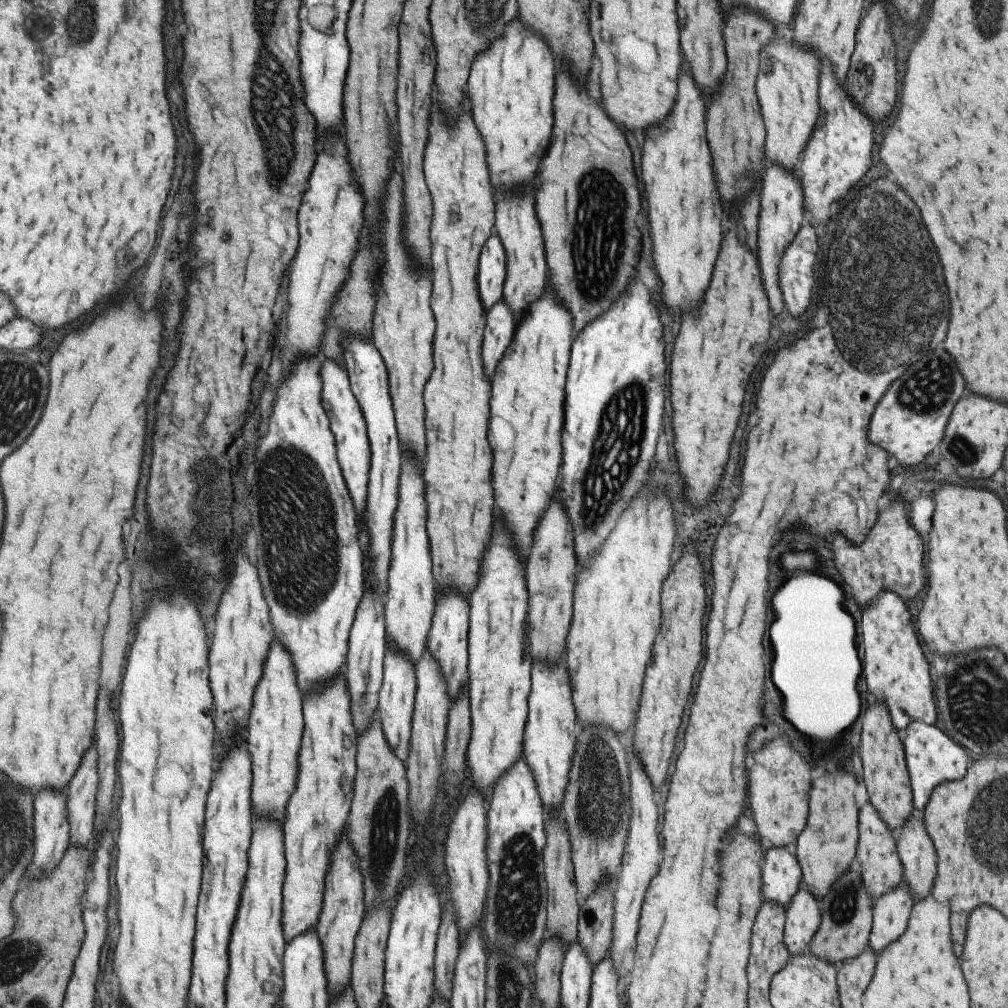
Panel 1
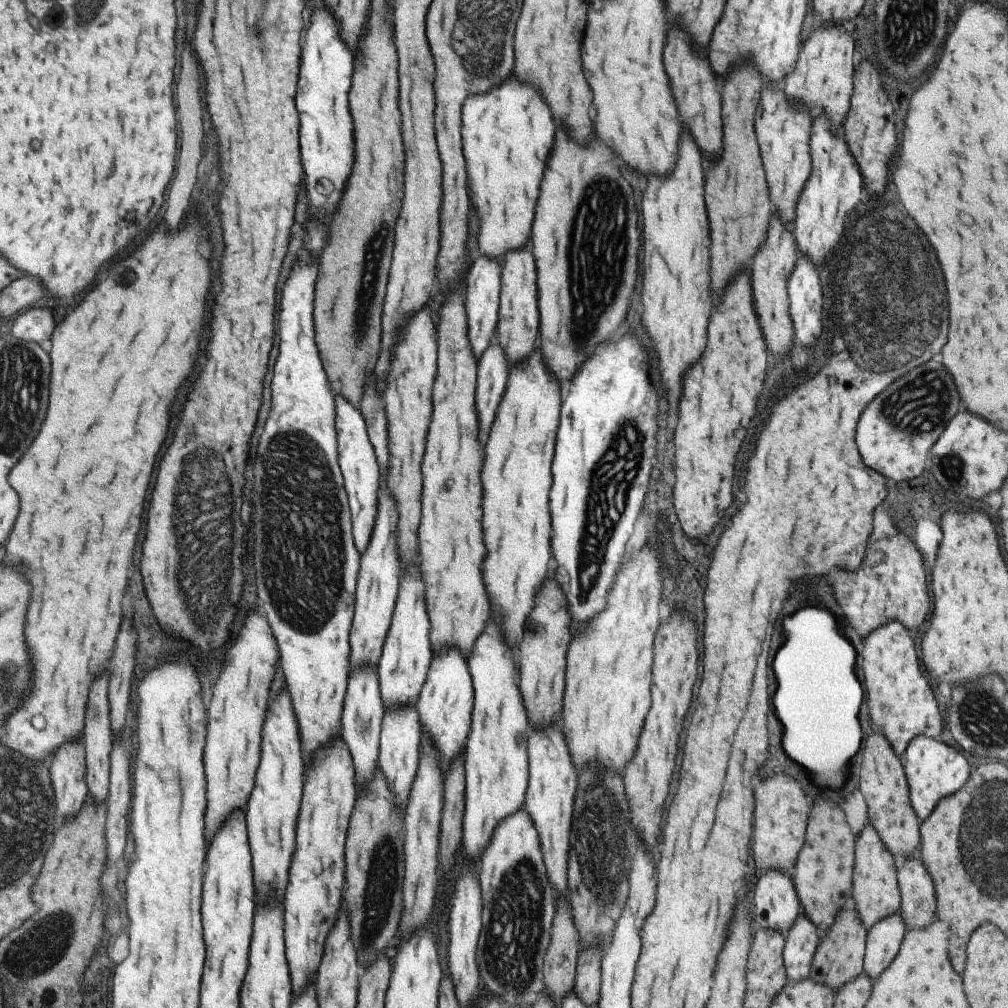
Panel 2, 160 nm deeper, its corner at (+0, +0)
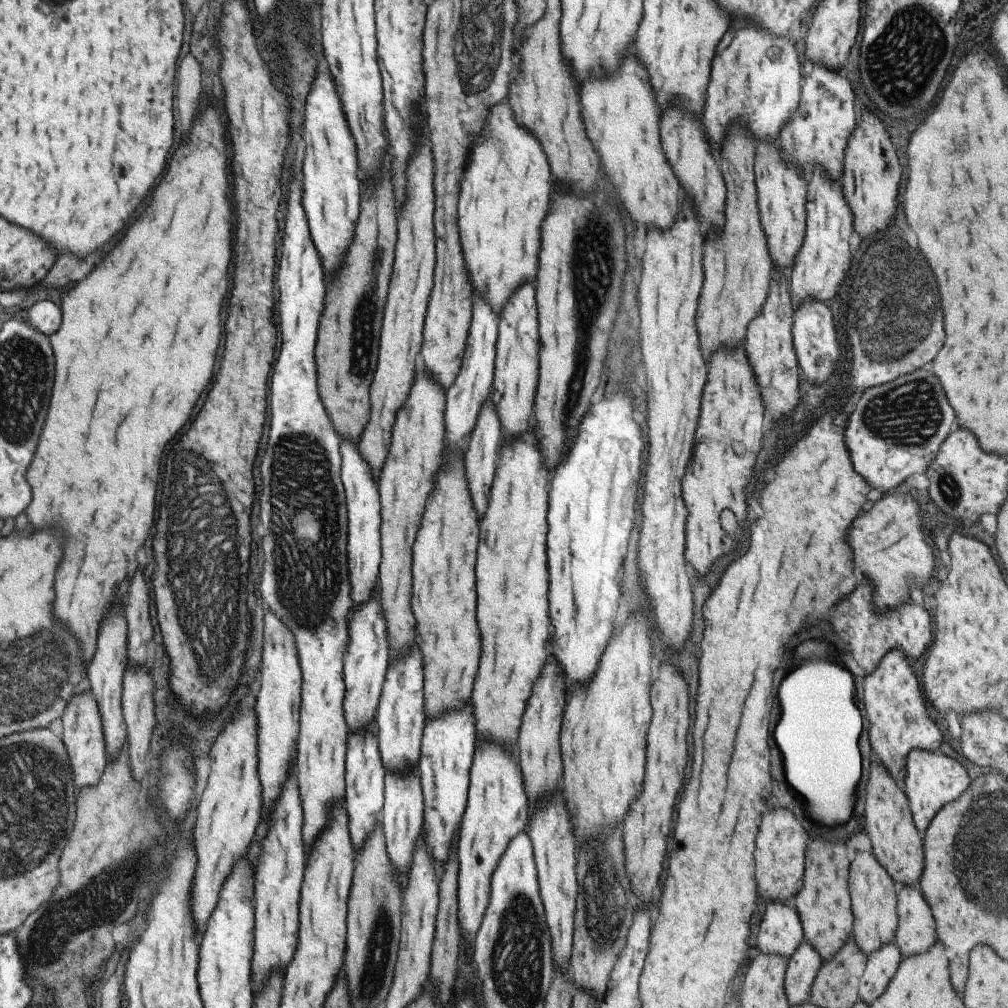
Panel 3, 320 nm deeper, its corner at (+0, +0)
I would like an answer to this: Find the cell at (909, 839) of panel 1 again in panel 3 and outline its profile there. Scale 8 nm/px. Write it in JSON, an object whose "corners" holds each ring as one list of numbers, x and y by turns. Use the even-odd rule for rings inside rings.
{"corners":[[898,886,896,891,894,944,902,958,927,952,935,942,936,926,926,900,917,886]]}

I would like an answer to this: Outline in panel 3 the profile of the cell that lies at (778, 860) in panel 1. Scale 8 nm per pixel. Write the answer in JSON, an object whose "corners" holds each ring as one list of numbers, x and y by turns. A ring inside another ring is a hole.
{"corners":[[767,902,755,938,759,953,788,959,803,940,800,920,791,903,783,906,779,902]]}

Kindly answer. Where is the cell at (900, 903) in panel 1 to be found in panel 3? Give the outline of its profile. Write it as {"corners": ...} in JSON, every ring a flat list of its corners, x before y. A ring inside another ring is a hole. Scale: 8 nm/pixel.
{"corners":[[893,941,886,942,872,952,866,958,864,971,858,982,859,1000,869,1006,885,990,902,959]]}

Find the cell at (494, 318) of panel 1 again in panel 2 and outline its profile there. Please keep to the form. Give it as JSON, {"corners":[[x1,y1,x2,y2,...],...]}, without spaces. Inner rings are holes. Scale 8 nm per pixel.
{"corners":[[491,344,477,362,477,388,475,388,475,412,479,436,477,440,485,446,489,426,495,418,495,410,501,402,501,392,505,390,507,364,499,346]]}

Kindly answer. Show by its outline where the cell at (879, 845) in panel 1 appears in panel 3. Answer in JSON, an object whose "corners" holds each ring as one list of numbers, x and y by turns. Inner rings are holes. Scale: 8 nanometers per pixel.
{"corners":[[856,851,853,861,848,865,848,893,854,916,851,938,865,958,886,942,894,940,897,887,873,854]]}

